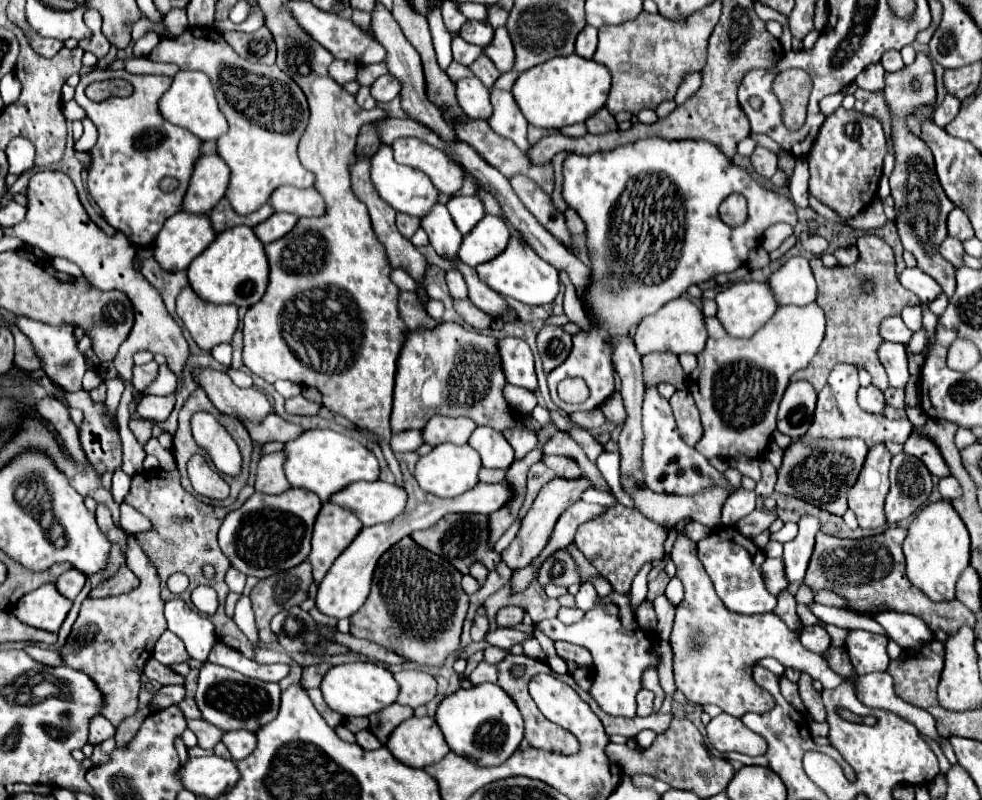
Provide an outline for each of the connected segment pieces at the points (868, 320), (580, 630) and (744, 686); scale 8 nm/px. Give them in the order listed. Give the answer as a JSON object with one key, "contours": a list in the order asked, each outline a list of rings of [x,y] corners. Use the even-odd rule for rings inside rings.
{"contours":[[[[864,235],[858,239],[858,251],[860,251],[860,259],[856,265],[850,265],[850,267],[828,269],[822,265],[820,257],[810,259],[810,267],[812,267],[812,273],[818,283],[816,303],[820,303],[820,307],[826,313],[826,335],[822,339],[818,353],[808,363],[808,367],[802,369],[800,373],[794,373],[790,377],[790,381],[806,379],[814,385],[816,391],[820,391],[834,365],[852,363],[852,365],[862,365],[862,367],[866,367],[866,371],[870,371],[872,385],[876,385],[882,391],[888,387],[888,377],[876,355],[876,349],[882,343],[882,337],[878,335],[878,327],[880,327],[882,319],[900,315],[904,307],[920,305],[920,299],[912,291],[908,291],[900,285],[896,271],[894,271],[894,253],[886,241],[882,241],[880,237],[874,237],[874,235]],[[864,275],[874,281],[876,289],[872,295],[866,295],[862,291],[860,281]]],[[[610,593],[608,597],[598,597],[594,609],[586,611],[574,625],[562,625],[558,619],[545,619],[538,623],[538,627],[554,641],[576,643],[592,653],[594,673],[588,693],[604,713],[614,717],[636,717],[636,693],[642,689],[642,673],[648,667],[658,669],[660,653],[656,651],[658,635],[648,635],[638,627],[630,595]]],[[[682,531],[674,543],[672,561],[676,565],[676,577],[684,585],[684,599],[676,607],[674,627],[670,633],[672,665],[676,687],[690,703],[712,703],[732,717],[742,717],[748,711],[770,711],[774,707],[772,695],[752,681],[752,667],[764,657],[776,657],[784,667],[808,671],[812,679],[820,679],[824,689],[834,689],[844,681],[844,677],[828,669],[828,663],[822,655],[804,649],[798,641],[798,635],[792,633],[776,613],[740,615],[726,609],[726,605],[716,595],[708,573],[700,565],[696,543],[692,543]]]]}

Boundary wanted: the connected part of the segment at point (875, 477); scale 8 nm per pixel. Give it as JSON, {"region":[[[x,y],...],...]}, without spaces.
{"region":[[[886,445],[870,447],[858,481],[848,493],[848,507],[856,513],[858,525],[862,529],[876,529],[886,525],[884,499],[890,488],[890,459],[892,455]]]}

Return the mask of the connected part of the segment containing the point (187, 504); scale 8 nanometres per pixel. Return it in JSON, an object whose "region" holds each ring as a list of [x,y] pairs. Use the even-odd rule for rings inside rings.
{"region":[[[156,469],[156,471],[142,471],[142,473],[136,473],[132,477],[132,487],[130,487],[130,493],[126,495],[126,503],[130,503],[136,511],[140,511],[142,515],[146,515],[152,523],[154,523],[154,529],[148,531],[148,533],[138,533],[136,539],[140,543],[140,547],[144,549],[144,553],[152,559],[152,563],[156,565],[158,569],[158,575],[162,579],[162,599],[164,601],[172,601],[176,597],[180,597],[182,601],[190,601],[190,593],[198,587],[198,585],[208,585],[208,587],[214,587],[216,593],[218,593],[218,601],[220,601],[220,607],[214,615],[210,615],[210,621],[216,625],[216,635],[218,639],[228,645],[228,647],[234,647],[236,651],[240,651],[242,655],[246,657],[252,657],[252,643],[246,639],[246,635],[238,629],[238,625],[234,623],[232,617],[228,617],[224,613],[224,597],[228,595],[228,585],[224,583],[224,573],[228,571],[230,567],[230,561],[224,557],[224,553],[220,551],[218,547],[218,541],[216,541],[216,535],[218,535],[218,529],[224,521],[224,517],[232,511],[232,509],[238,509],[240,505],[244,505],[244,501],[254,493],[254,489],[250,485],[246,485],[236,503],[232,507],[212,507],[212,505],[206,505],[202,501],[198,501],[196,497],[192,497],[190,493],[186,493],[180,485],[180,475],[178,471],[172,471],[168,475],[164,475],[168,471],[162,471],[162,469]],[[206,565],[212,565],[214,567],[214,577],[212,579],[206,579],[204,577],[204,567]],[[172,573],[184,573],[188,575],[190,579],[190,585],[184,593],[180,595],[172,595],[166,587],[166,579],[172,575]]]}

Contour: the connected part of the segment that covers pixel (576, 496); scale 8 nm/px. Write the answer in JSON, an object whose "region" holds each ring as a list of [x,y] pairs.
{"region":[[[582,475],[582,477],[576,477],[576,479],[558,477],[558,479],[550,481],[550,483],[546,483],[546,485],[540,489],[540,493],[538,493],[536,501],[532,503],[530,511],[526,513],[526,517],[522,519],[520,533],[518,533],[516,539],[508,545],[508,549],[504,549],[504,553],[502,553],[504,563],[506,563],[512,571],[522,569],[522,567],[528,567],[528,565],[540,555],[540,551],[546,547],[546,543],[548,543],[548,539],[550,539],[550,533],[552,533],[552,529],[554,529],[554,525],[556,525],[560,513],[564,513],[570,505],[574,505],[576,501],[580,501],[580,495],[582,495],[586,489],[590,489],[590,487],[592,487],[592,481],[588,481],[588,477],[584,477],[584,475]]]}

